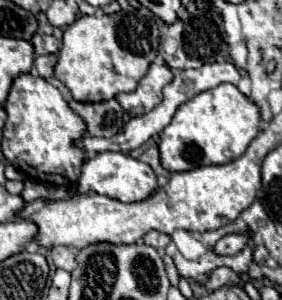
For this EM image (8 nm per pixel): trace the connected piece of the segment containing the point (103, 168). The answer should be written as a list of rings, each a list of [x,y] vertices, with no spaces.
[[[101,151],[93,157],[87,157],[81,167],[81,175],[77,181],[77,193],[89,193],[95,191],[99,195],[109,195],[119,201],[141,201],[149,197],[157,189],[157,179],[153,169],[147,163],[141,163],[133,159],[131,155],[125,153],[115,153],[115,151]]]

